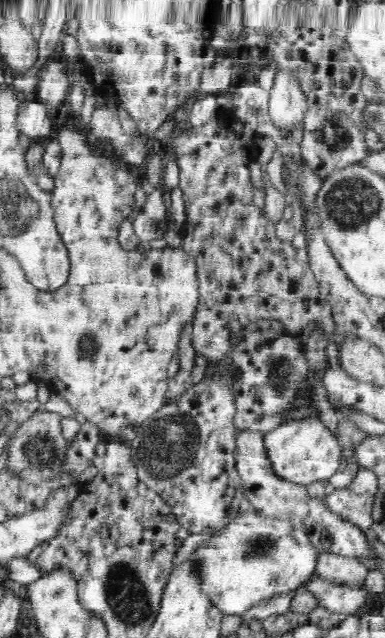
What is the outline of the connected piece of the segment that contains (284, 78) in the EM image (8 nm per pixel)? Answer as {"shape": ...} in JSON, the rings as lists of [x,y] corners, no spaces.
{"shape":[[[277,70],[269,91],[269,120],[278,129],[289,132],[292,127],[304,121],[308,107],[307,97],[297,80],[288,73]]]}

